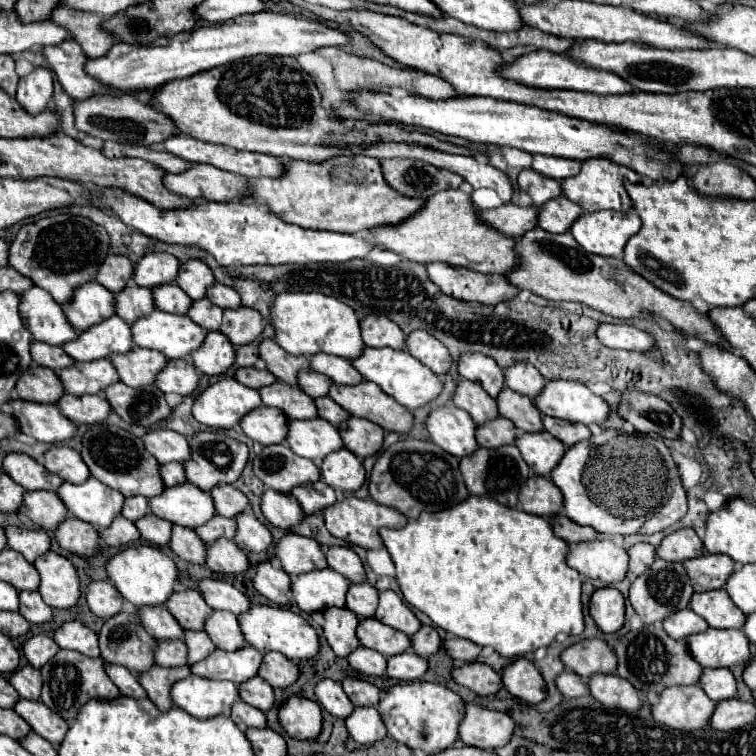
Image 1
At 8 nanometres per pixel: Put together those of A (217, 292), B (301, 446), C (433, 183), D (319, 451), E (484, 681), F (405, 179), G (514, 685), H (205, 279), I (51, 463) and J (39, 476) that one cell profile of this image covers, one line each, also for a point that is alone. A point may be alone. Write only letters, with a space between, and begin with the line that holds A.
A
B D
C F
E
G
H
I
J

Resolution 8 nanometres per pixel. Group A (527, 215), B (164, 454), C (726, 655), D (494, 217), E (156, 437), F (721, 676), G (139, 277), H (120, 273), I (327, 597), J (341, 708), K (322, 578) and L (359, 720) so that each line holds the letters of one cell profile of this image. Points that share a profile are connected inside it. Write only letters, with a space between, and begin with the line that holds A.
A D
B E
C
F
G
H
I K
J
L

